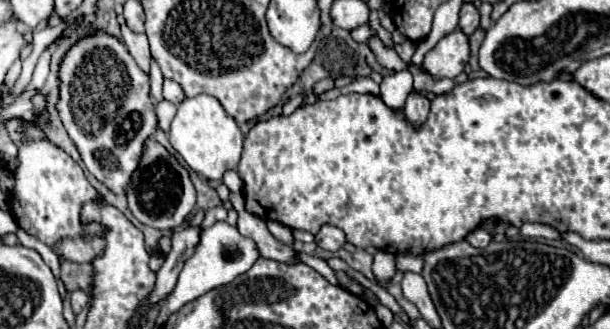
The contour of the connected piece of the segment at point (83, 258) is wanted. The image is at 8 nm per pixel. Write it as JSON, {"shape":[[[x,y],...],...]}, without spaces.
{"shape":[[[81,237],[61,241],[55,251],[59,253],[61,259],[77,261],[77,263],[93,263],[101,253],[105,251],[105,239],[103,237],[93,237],[91,241],[83,241]]]}

